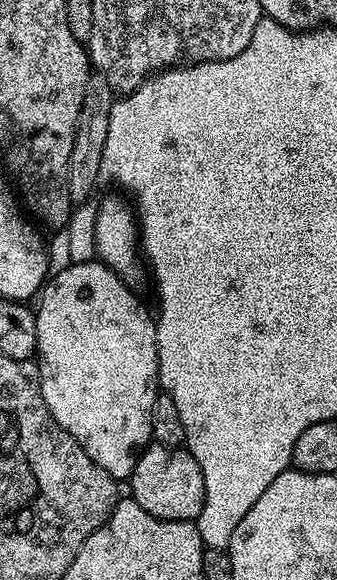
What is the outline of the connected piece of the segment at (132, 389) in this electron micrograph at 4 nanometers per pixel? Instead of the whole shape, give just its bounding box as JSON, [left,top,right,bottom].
[34,259,162,479]

